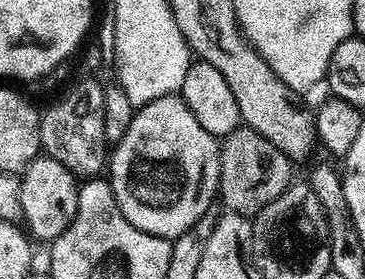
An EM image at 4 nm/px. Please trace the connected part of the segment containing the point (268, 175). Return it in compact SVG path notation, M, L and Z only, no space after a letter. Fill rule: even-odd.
M239 126L223 137L220 146L220 187L219 197L223 200L223 207L227 211L255 218L278 194L285 192L289 184L293 183L293 161L270 142L258 134L258 130L247 126Z

